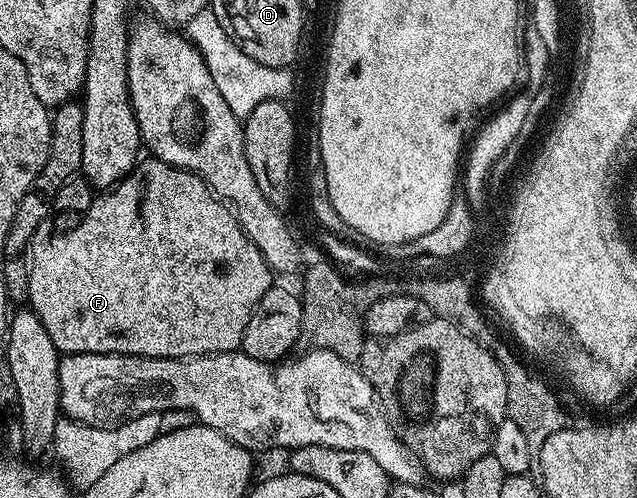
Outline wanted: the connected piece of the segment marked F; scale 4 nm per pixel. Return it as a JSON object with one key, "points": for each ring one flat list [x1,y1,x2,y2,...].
{"points":[[148,156,137,161,136,165,128,175,123,178,121,182,116,183,115,186,105,189,103,192,97,193,92,199,90,208,85,210,83,214,79,215,76,227,73,228,69,234,55,234,51,230,51,225,42,224,32,233,32,241,30,243,30,253,27,255,26,261,28,263,28,297,26,299,27,305,35,312,42,320,42,324,46,328,46,332,50,332,50,340,54,340,56,349,60,351,61,355,66,354,133,354,134,356,142,356,143,358,186,358,195,356,197,354,221,354,227,350,234,350,239,347,242,336,246,332,246,324,250,320,250,316,254,312,254,308,258,304,258,300,262,300,262,296,274,284,273,271,269,270,266,260,258,252,258,248,251,242,251,240,244,235,244,230,236,222,236,215,232,213,231,209,225,203,219,201,215,194,205,186,197,174,191,174,188,170,182,168,174,168,170,164,166,164,162,160]]}

